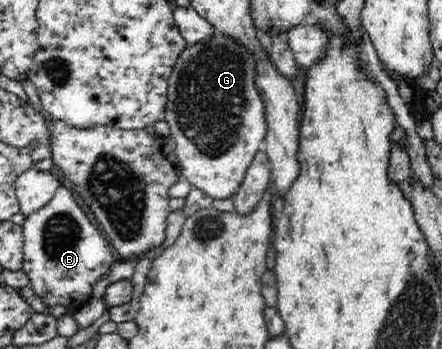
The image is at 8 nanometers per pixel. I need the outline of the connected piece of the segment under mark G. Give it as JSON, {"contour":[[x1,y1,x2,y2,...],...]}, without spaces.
{"contour":[[215,34,203,43,188,44,178,54,168,78,163,119,169,126,174,152,179,158,181,178,215,199,235,194,256,152,262,149,267,133,265,104,255,85,257,60,247,49,244,43,240,43,240,38]]}

